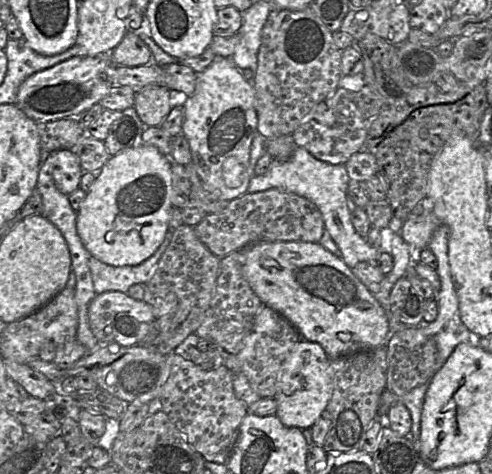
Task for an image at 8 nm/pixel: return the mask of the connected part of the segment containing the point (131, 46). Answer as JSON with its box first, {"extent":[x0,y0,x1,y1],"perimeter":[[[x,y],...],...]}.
{"extent":[108,30,152,67],"perimeter":[[[133,30],[127,31],[121,42],[108,54],[114,66],[136,67],[152,62],[148,45]]]}

